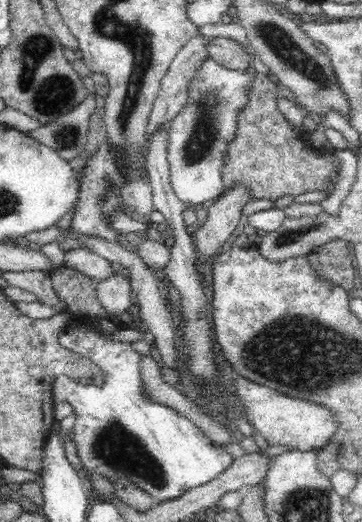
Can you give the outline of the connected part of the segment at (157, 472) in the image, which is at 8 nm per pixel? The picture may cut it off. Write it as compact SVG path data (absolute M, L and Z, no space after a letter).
M71 313L67 324L58 334L58 343L61 347L89 359L103 373L103 384L94 385L81 383L67 377L57 377L52 383L51 403L69 403L74 410L76 420L74 422L74 440L77 453L87 470L105 478L113 484L115 479L124 479L135 487L148 493L160 503L172 500L187 493L189 489L199 485L208 484L209 481L220 476L234 461L225 452L220 444L211 441L190 419L179 415L179 412L157 402L153 402L147 396L147 390L141 376L141 359L143 355L132 348L131 343L113 341L115 335L121 333L121 327L115 327L112 331L99 330L92 323L93 317L83 316L82 313Z

